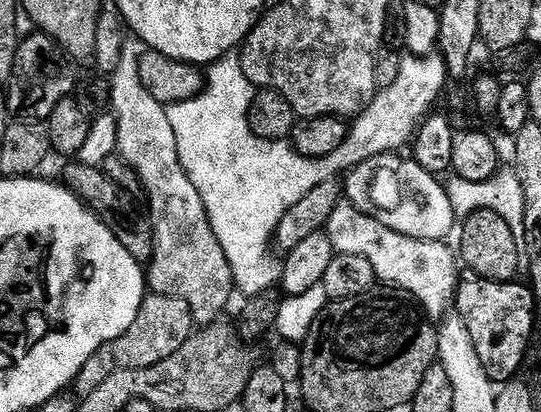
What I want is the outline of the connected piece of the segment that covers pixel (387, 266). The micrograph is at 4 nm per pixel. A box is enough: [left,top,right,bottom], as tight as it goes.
[324,201,459,320]

